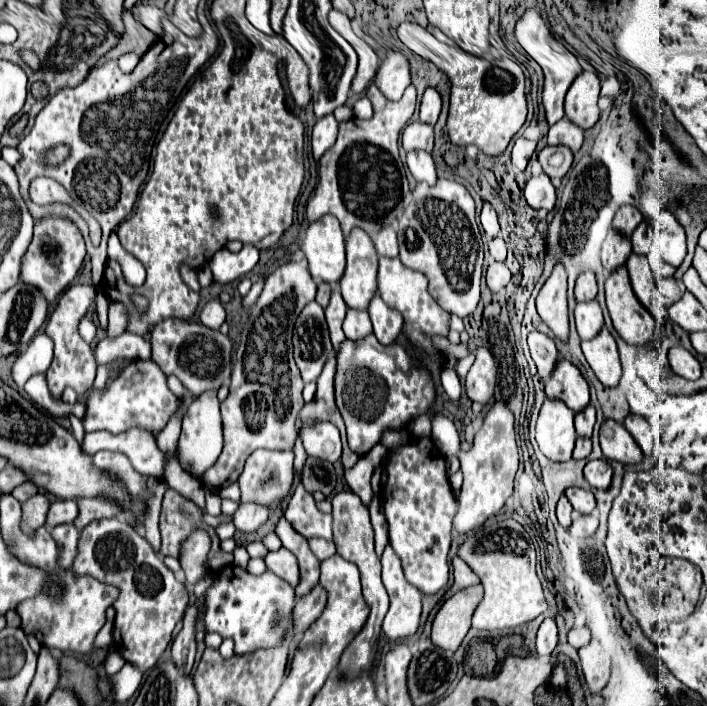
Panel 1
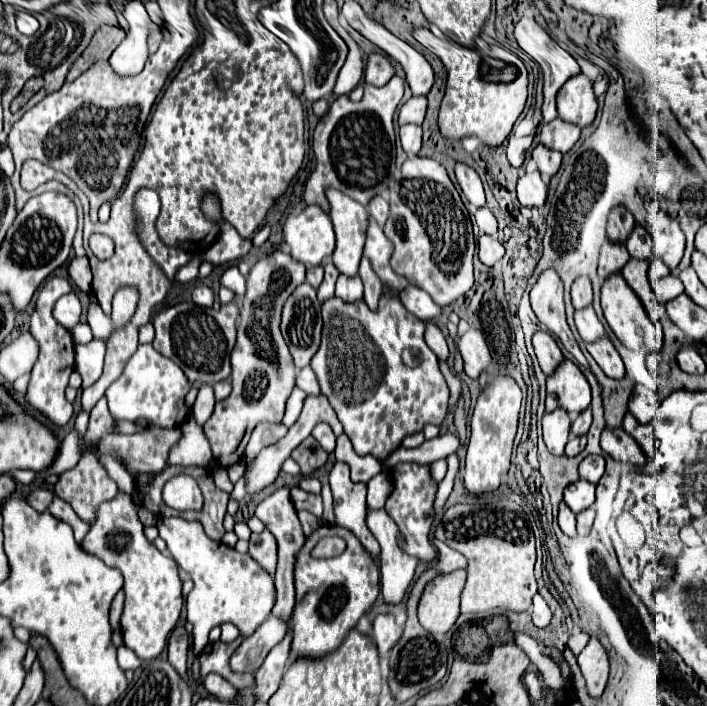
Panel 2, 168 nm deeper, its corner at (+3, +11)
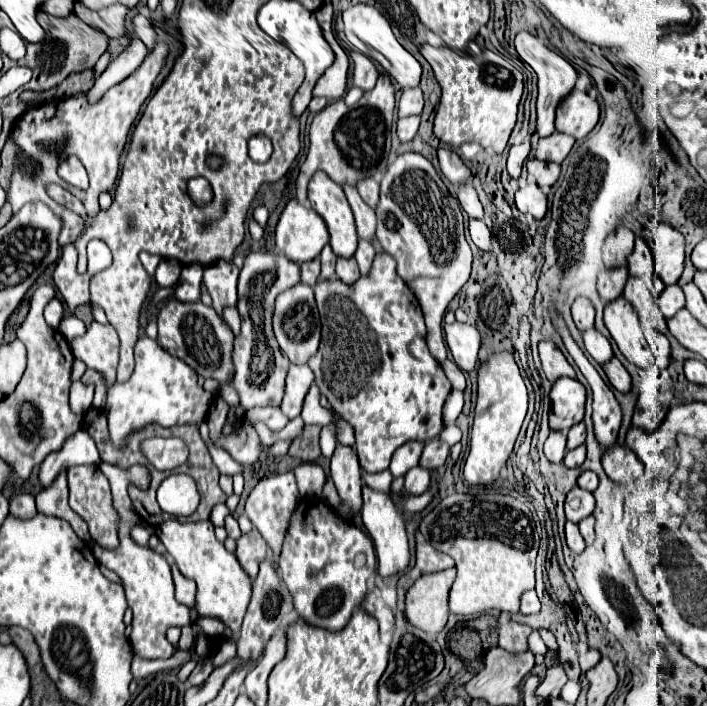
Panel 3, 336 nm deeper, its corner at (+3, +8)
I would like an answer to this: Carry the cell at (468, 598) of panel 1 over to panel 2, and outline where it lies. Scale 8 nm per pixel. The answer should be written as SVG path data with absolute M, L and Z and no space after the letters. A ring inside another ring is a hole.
M465 569L437 575L421 593L417 615L419 623L433 635L445 635L459 617L459 595L463 591Z

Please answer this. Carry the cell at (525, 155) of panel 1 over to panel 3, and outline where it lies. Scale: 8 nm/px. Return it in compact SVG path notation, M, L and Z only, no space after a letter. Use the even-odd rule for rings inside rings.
M525 140L523 144L519 146L511 146L509 148L509 156L507 156L507 172L511 178L519 178L521 174L521 168L529 156L529 140Z

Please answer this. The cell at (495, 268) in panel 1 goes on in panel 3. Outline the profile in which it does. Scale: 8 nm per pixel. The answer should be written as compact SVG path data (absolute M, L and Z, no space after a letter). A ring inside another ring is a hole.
M471 220L469 222L469 234L471 234L471 240L475 242L477 248L489 252L491 250L491 244L493 244L493 234L491 230L483 224L483 220Z

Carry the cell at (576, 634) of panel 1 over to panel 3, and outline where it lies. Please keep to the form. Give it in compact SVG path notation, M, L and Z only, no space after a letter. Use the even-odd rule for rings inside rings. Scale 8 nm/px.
M589 648L585 654L581 654L579 656L579 662L581 662L581 668L583 668L583 672L585 670L589 670L593 664L597 664L597 660L601 658L601 654L595 650L595 648Z

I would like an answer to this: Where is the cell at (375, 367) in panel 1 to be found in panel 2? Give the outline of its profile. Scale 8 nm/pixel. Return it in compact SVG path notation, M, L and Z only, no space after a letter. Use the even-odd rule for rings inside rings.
M385 289L377 311L371 311L363 299L347 303L339 301L339 297L331 297L329 301L323 301L321 315L323 341L319 351L311 359L311 369L317 375L321 393L329 399L359 455L373 455L375 459L383 461L401 445L403 437L423 431L423 427L429 423L441 425L447 415L449 399L445 377L439 369L437 357L431 353L423 339L425 323L409 313L395 293Z

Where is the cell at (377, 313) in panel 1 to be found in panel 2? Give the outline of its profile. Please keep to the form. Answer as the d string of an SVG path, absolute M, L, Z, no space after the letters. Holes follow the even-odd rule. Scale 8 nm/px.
M367 257L361 259L359 275L361 275L363 285L365 285L365 303L367 303L371 309L377 309L379 297L381 297L381 293L383 293L383 283L381 283L381 279L375 275L375 271L373 271L373 267L371 267L371 261L369 261Z

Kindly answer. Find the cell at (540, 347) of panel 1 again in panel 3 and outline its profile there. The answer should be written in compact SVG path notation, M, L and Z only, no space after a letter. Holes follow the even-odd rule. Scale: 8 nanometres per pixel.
M547 340L539 342L539 356L541 356L543 372L551 382L555 382L561 376L569 376L569 378L575 376L573 366L567 362L563 352L553 342L547 342Z

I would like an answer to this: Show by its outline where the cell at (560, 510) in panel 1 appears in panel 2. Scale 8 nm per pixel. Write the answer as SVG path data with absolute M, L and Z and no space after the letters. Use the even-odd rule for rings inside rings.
M561 503L559 507L559 527L565 535L569 537L575 535L575 513L565 503Z

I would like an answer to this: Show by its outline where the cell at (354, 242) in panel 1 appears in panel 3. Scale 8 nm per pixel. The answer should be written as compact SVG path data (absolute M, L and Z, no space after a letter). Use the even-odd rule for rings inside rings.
M315 172L309 182L309 202L329 228L329 246L333 248L335 256L345 260L353 258L359 244L359 236L343 188L335 184L325 172Z

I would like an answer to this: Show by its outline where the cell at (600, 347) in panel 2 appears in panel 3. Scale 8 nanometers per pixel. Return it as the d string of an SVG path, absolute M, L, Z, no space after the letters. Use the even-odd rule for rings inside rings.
M615 356L607 364L603 364L603 372L607 374L607 378L609 378L613 388L617 388L619 392L629 392L631 376L629 376L629 372L623 368L623 364Z

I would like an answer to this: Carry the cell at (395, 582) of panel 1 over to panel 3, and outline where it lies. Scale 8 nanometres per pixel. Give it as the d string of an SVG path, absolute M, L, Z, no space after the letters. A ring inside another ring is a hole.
M363 488L363 508L361 508L361 518L363 524L375 544L375 552L377 552L377 572L381 578L389 578L395 576L399 572L405 572L409 568L411 562L411 552L409 552L409 540L407 540L407 530L405 530L405 522L399 516L393 500L389 494L385 492L373 492L371 488Z

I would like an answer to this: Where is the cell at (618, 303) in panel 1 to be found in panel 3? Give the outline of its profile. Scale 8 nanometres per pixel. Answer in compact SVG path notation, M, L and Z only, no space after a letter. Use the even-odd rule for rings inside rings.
M619 296L609 306L605 306L605 326L611 332L621 354L639 368L649 368L655 363L651 348L643 336L637 312L631 304Z

